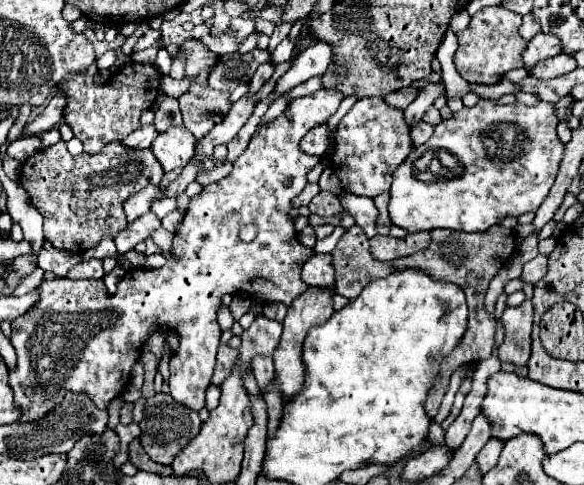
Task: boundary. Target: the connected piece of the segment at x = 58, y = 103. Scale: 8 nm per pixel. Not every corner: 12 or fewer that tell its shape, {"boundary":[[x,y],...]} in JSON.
{"boundary":[[61,90],[25,126],[25,134],[43,134],[59,126],[65,110]]}

